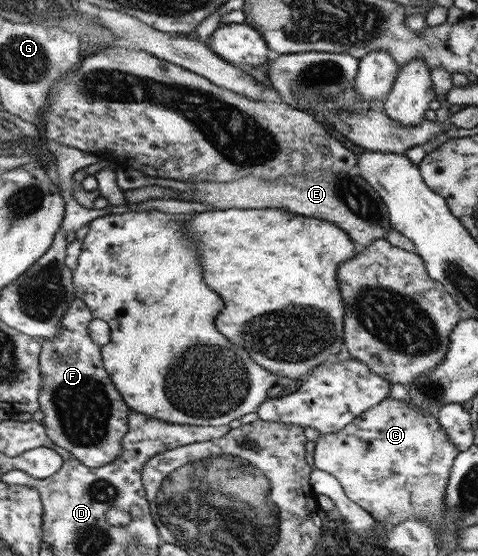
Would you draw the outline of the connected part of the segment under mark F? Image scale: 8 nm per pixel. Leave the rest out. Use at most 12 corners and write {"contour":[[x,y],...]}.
{"contour":[[75,299],[43,341],[46,433],[79,462],[119,458],[129,412]]}

